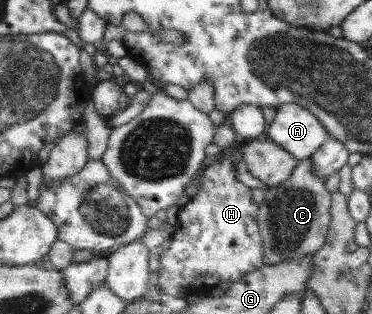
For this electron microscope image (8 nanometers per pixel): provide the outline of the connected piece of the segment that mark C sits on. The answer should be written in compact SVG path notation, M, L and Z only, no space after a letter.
M310 159L299 162L287 179L268 187L263 192L263 200L257 204L256 222L264 265L313 256L325 242L330 222L330 193L323 186L325 177L312 172Z

